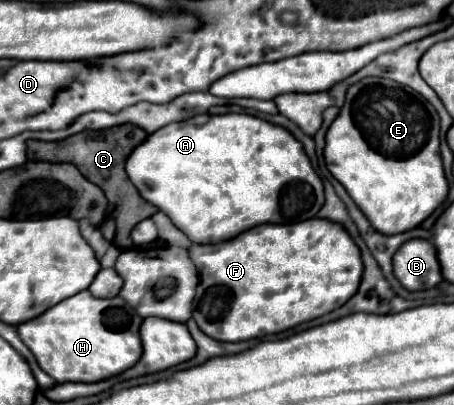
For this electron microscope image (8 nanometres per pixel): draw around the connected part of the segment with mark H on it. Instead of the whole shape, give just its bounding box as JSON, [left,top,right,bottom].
[17,291,143,383]

